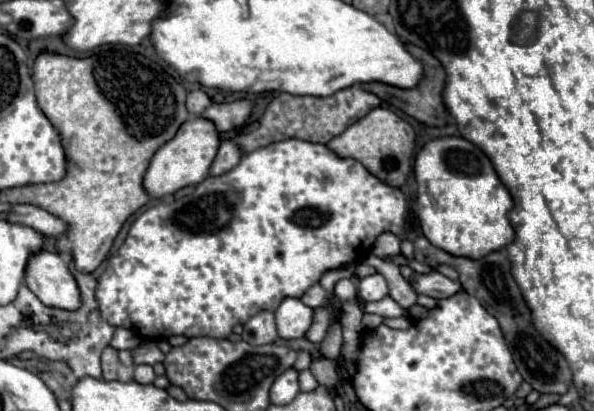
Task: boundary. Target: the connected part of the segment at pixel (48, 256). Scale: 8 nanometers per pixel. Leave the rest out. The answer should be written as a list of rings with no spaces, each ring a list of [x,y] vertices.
[[[34,253],[28,261],[26,283],[30,291],[48,307],[76,311],[82,305],[80,287],[68,263],[58,253]]]

